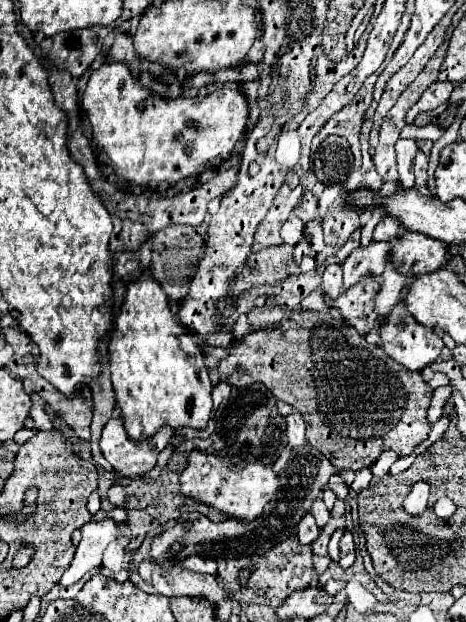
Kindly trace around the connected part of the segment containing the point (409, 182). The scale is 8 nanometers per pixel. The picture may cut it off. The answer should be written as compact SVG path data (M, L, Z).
M399 140L395 144L395 152L397 152L397 166L399 166L399 182L401 186L413 188L413 160L417 154L417 140Z

